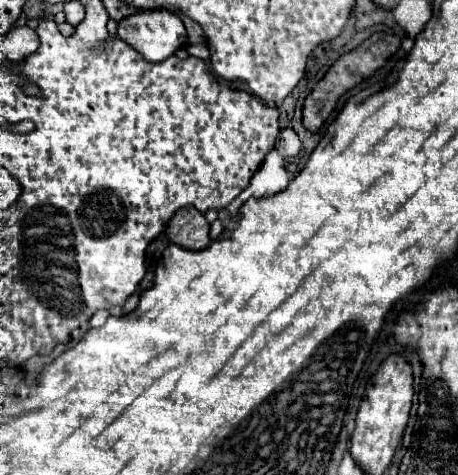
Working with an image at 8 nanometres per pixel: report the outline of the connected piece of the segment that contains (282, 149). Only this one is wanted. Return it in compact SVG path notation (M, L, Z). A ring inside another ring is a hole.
M282 129L276 149L278 149L278 153L280 153L284 159L298 155L298 151L300 151L300 139L298 139L298 135L296 135L292 129Z

